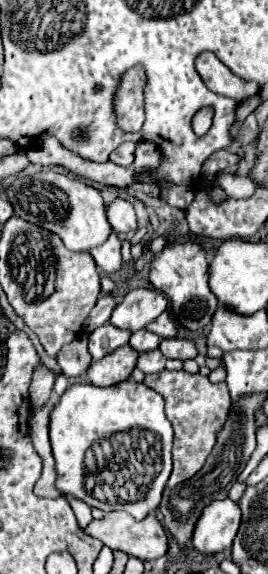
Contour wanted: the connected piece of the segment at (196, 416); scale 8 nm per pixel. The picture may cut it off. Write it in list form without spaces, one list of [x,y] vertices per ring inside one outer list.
[[[160,371],[154,375],[146,375],[144,385],[158,391],[166,401],[166,415],[174,427],[174,469],[168,479],[168,487],[174,487],[194,473],[198,473],[210,455],[218,431],[224,427],[230,411],[230,395],[226,383],[210,383],[208,377],[196,373],[190,375],[186,371]]]

